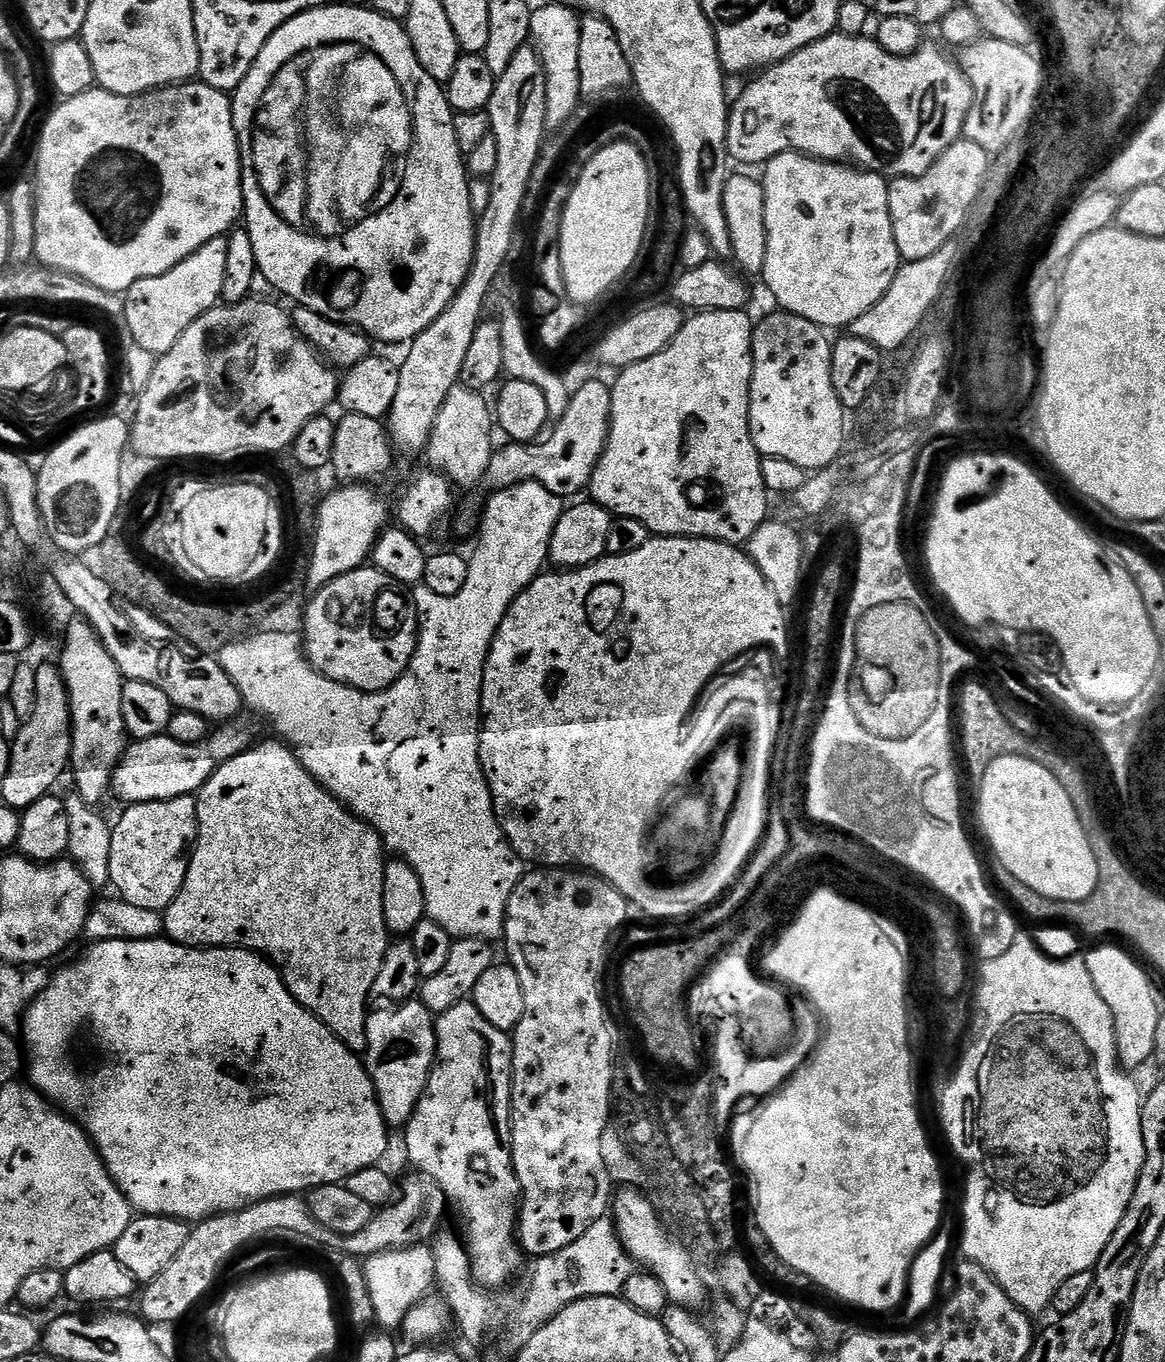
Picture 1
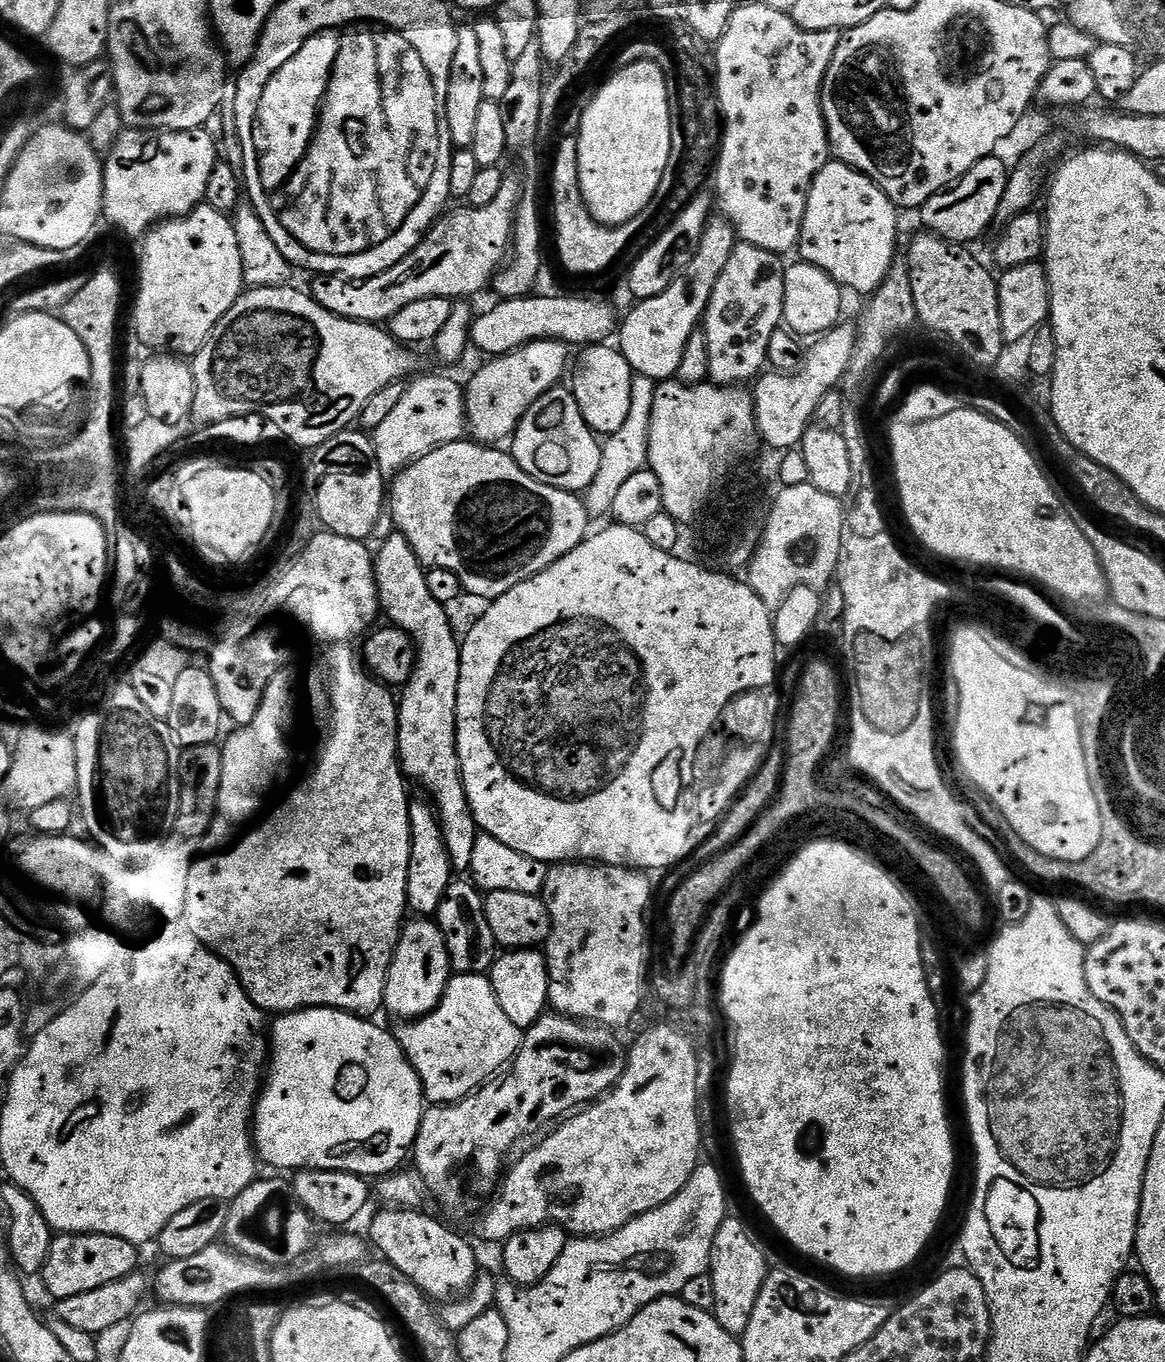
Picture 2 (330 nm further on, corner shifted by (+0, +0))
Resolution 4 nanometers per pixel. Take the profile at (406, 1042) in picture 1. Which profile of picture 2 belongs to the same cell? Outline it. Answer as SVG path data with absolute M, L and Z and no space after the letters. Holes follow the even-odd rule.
M416 918L413 924L405 923L386 978L386 1012L392 1016L401 1016L399 1019L404 1022L411 1022L432 1012L440 1005L453 975L452 963L448 957L444 936L440 932L440 925L428 918Z

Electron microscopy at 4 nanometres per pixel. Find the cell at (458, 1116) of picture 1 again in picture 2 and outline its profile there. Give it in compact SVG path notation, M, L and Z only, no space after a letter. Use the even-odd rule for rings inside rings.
M428 1012L411 1022L401 1023L401 1028L394 1032L422 1082L424 1099L429 1105L457 1104L459 1100L480 1091L497 1073L515 1061L520 1050L522 1029L514 1026L510 1018L502 1016L502 1022L498 1024L498 1020L490 1018L476 1020L436 1016L438 1014Z

